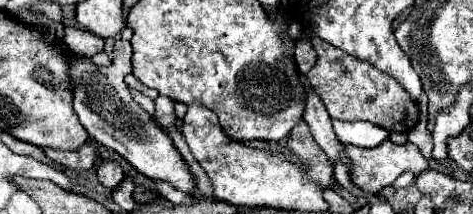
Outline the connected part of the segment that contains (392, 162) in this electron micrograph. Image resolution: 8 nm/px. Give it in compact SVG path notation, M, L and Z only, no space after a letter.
M387 139L385 143L371 147L370 149L355 147L355 145L346 144L345 153L351 165L349 171L349 179L353 181L353 185L362 191L370 194L378 194L382 187L393 185L394 181L405 171L413 171L415 175L423 173L425 169L429 169L429 161L421 155L421 151L417 149L417 145L413 143L405 143L405 145L395 145Z

